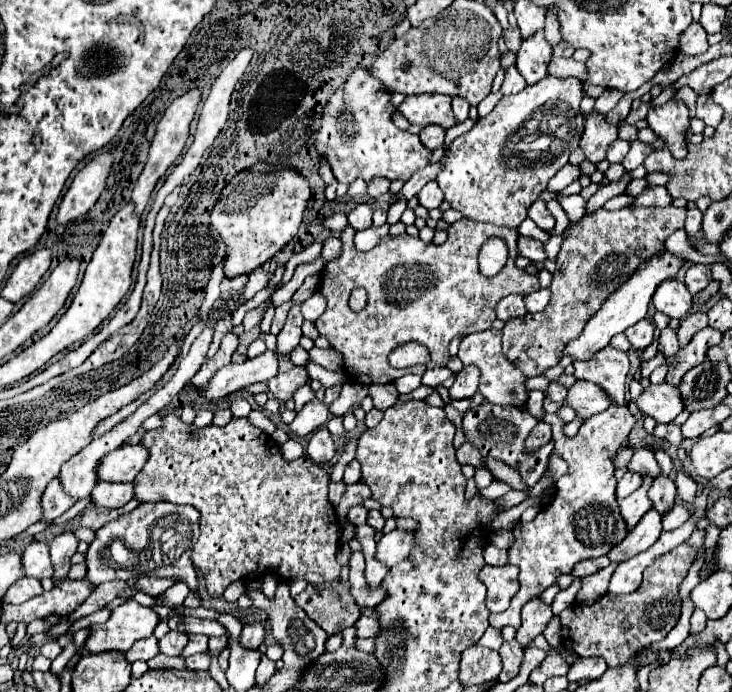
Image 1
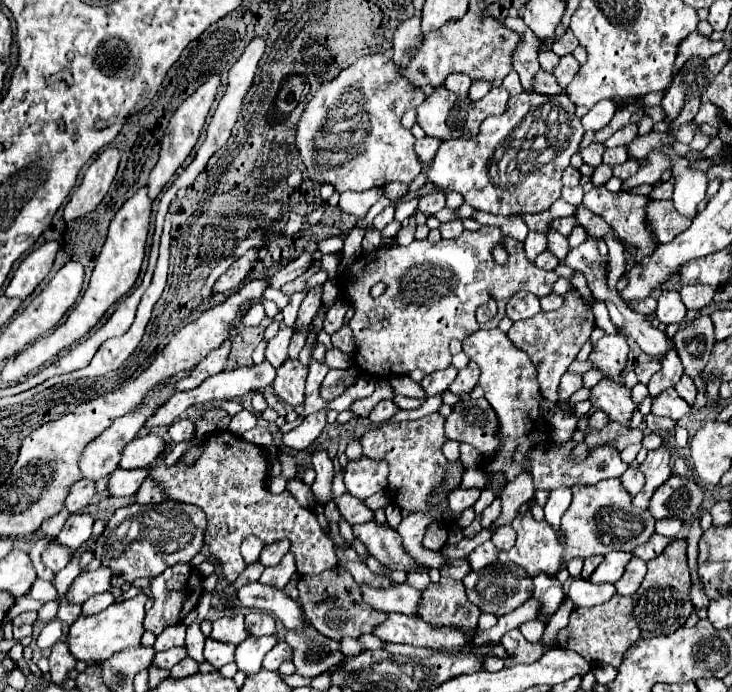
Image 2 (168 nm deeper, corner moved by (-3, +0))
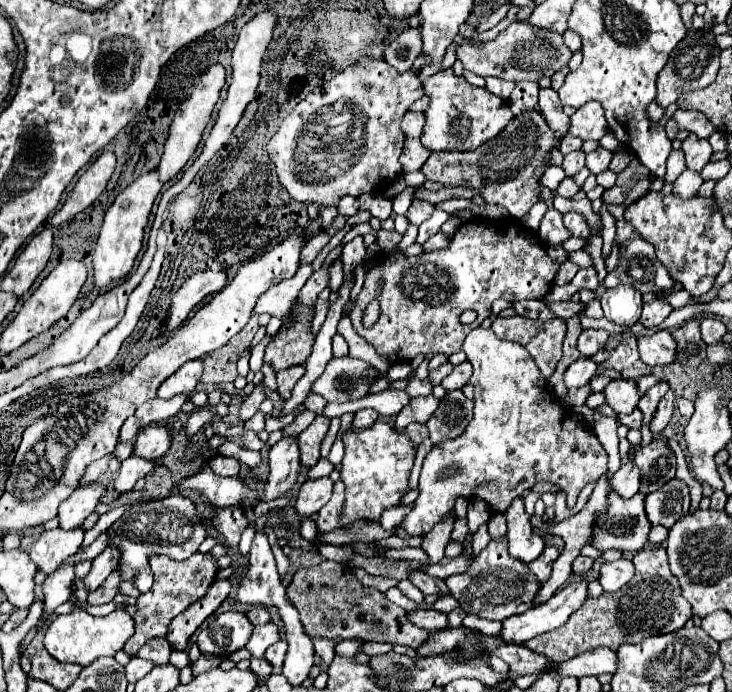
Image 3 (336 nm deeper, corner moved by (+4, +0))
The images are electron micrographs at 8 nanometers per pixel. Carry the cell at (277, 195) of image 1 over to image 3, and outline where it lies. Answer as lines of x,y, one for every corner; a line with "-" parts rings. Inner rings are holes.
203,270
185,280
185,284
171,298
171,306
165,318
165,332
175,330
189,312
209,294
215,294
227,284
227,274
223,270

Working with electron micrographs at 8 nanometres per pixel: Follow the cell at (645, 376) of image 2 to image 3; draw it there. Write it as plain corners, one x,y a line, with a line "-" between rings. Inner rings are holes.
637,360
637,362
633,362
633,366
621,370
621,378
625,378
625,380
637,380
637,378
649,374
649,372
651,372
651,368
645,366
641,360

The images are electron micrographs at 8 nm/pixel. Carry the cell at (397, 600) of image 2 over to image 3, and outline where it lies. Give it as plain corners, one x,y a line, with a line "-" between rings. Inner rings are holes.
427,608
427,610
419,610
419,612
413,612
413,614
409,614
409,618
413,618
413,622
415,622
417,626
427,628
429,632
449,628
449,620
447,620
447,616
441,614
441,612
435,612
435,610
431,610
431,608

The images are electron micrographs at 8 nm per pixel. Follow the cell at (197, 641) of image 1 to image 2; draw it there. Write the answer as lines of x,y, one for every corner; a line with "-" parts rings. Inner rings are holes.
176,646
172,650
166,650
166,652
158,652
156,658
154,658
154,664
160,666
160,668
172,668
174,664
178,664
182,658
186,658
188,652
186,652
186,646

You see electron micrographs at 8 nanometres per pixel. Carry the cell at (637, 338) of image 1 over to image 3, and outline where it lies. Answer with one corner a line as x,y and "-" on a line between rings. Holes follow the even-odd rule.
659,330
649,338
639,338
639,356
647,366
667,366
675,360
677,342
667,330

